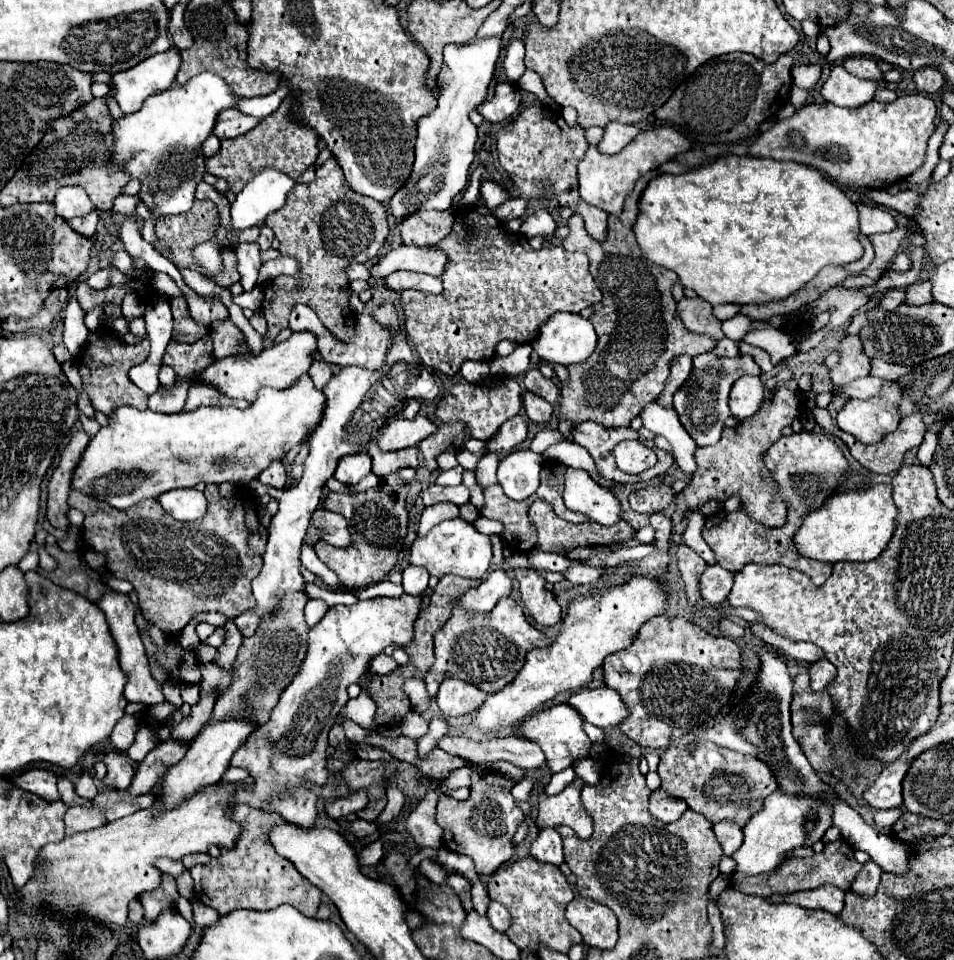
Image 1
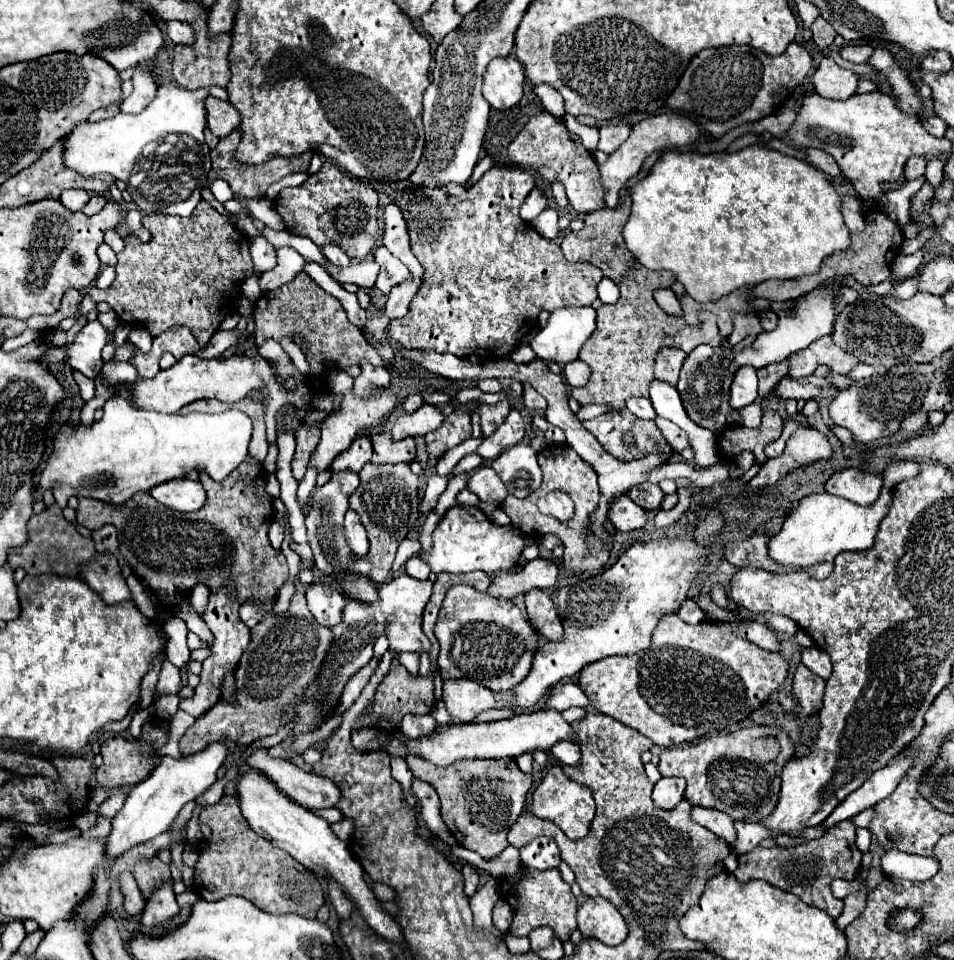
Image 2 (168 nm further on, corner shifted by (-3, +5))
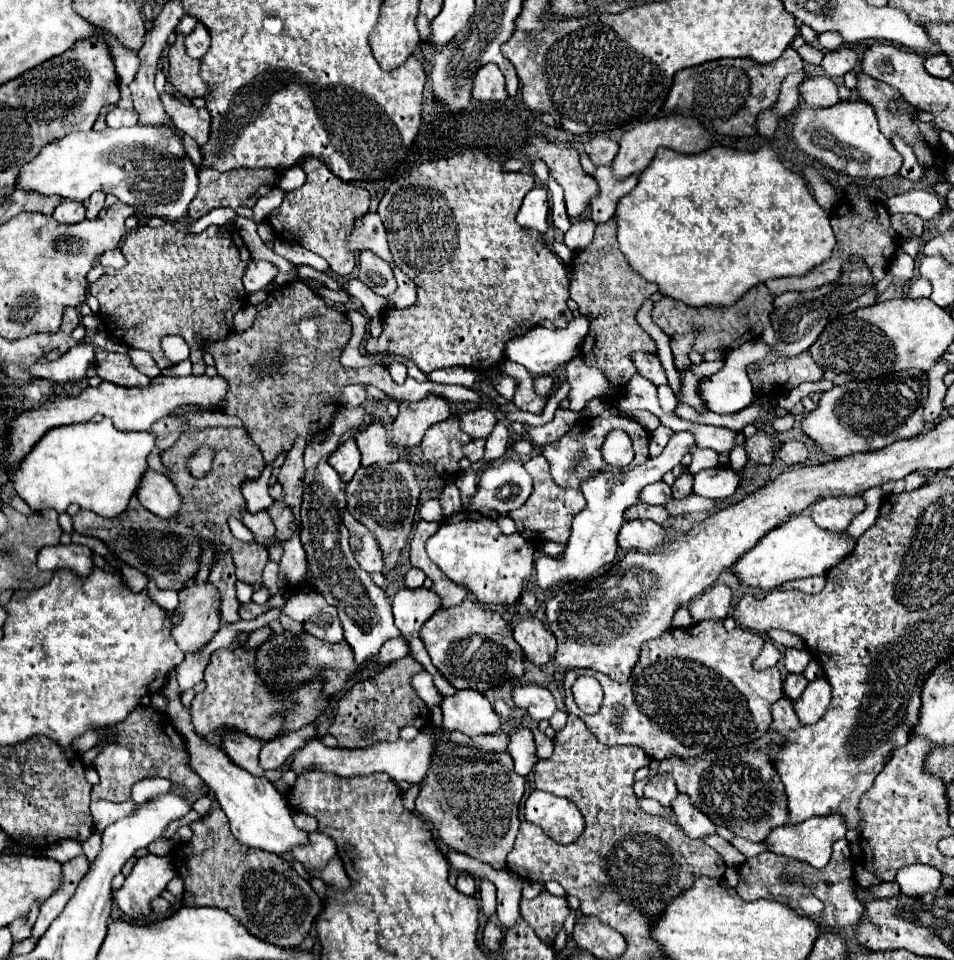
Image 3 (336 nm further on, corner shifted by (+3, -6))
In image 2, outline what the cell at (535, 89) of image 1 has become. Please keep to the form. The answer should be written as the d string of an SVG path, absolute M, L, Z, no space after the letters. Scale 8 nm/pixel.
M537 85L537 87L535 87L535 93L537 93L537 97L541 99L545 111L549 111L551 115L555 115L555 117L559 117L559 119L565 115L563 97L559 95L559 91L555 91L555 89L549 87L549 85Z

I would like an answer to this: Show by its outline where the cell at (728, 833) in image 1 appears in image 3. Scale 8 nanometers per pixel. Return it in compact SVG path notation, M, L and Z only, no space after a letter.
M679 794L677 800L673 800L673 812L689 838L705 838L715 834L715 824L689 802L687 794Z

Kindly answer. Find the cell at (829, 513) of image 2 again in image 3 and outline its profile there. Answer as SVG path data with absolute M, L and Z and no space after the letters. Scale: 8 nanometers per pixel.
M797 514L791 516L785 524L777 526L773 532L765 534L757 542L757 548L751 548L749 552L745 552L745 556L741 556L733 564L733 570L745 586L773 590L789 580L823 576L829 568L837 566L845 556L853 554L853 550L855 550L855 540L853 536L847 534L847 530L829 532L817 528L817 524L809 514Z

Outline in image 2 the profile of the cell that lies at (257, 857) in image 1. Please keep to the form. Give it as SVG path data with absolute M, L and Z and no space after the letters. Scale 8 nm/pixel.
M225 795L219 803L203 807L199 819L211 827L211 837L205 841L195 865L193 891L199 897L207 901L219 901L229 895L239 895L249 899L265 913L295 913L315 919L317 909L325 903L319 879L289 853L259 837L243 821L243 815L237 807L237 797Z

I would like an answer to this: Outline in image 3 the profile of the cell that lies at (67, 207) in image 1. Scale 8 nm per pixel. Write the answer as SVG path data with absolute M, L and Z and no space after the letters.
M63 200L55 212L53 212L53 218L57 222L65 222L65 224L75 224L75 222L81 222L85 220L85 206L81 202L75 202L75 200Z

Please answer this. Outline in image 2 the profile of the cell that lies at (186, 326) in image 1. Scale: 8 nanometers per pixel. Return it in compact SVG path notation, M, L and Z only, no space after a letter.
M201 201L191 217L175 217L175 215L143 215L143 227L149 229L151 239L147 243L138 240L133 234L125 237L125 249L117 253L115 281L109 289L88 287L87 295L95 301L105 301L113 305L111 309L123 323L143 325L155 337L173 325L187 325L195 335L197 343L205 347L213 333L219 329L221 321L237 311L237 303L241 297L241 283L245 275L253 269L253 261L249 255L247 237L235 229L235 225L221 213L217 213L209 203Z

